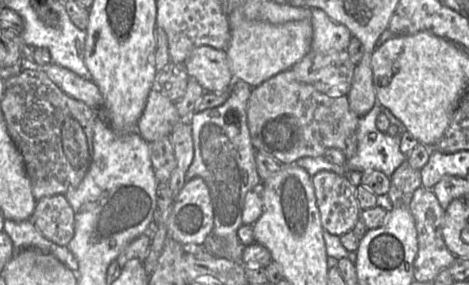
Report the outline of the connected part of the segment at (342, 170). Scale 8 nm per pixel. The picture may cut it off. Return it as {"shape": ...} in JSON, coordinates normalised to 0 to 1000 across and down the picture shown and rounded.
{"shape":[[[802,347],[795,379],[780,404],[765,414],[761,449],[761,537],[751,554],[742,558],[736,579],[723,582],[710,575],[699,568],[691,551],[648,551],[620,575],[648,589],[663,621],[672,618],[684,596],[704,600],[731,618],[738,618],[746,600],[776,604],[806,596],[817,604],[823,618],[834,621],[842,596],[866,561],[868,544],[859,540],[853,526],[855,484],[814,467],[804,449],[802,421],[810,396],[819,396],[832,432],[844,439],[857,467],[868,460],[861,439],[842,421],[836,393],[827,379],[814,372],[808,351]]]}

